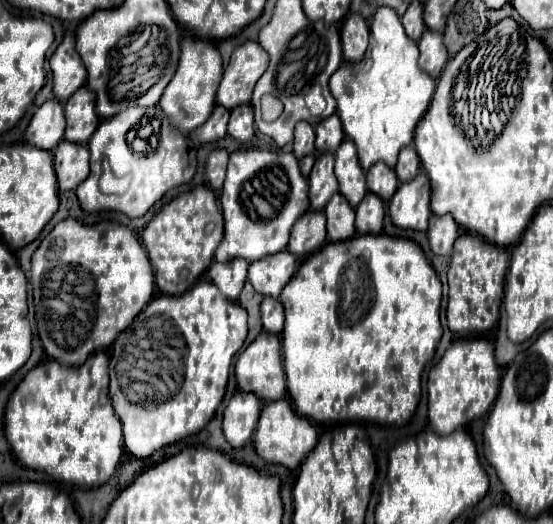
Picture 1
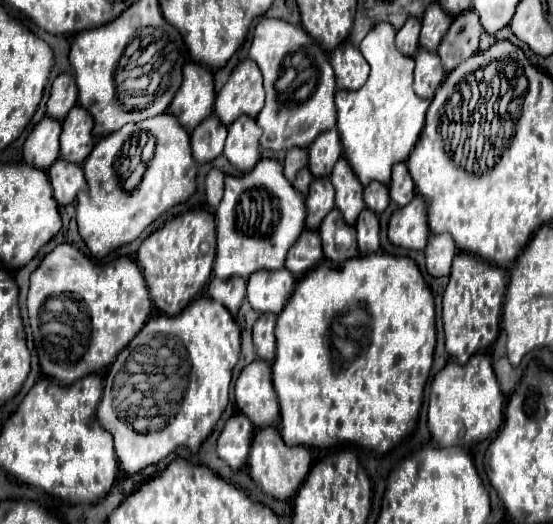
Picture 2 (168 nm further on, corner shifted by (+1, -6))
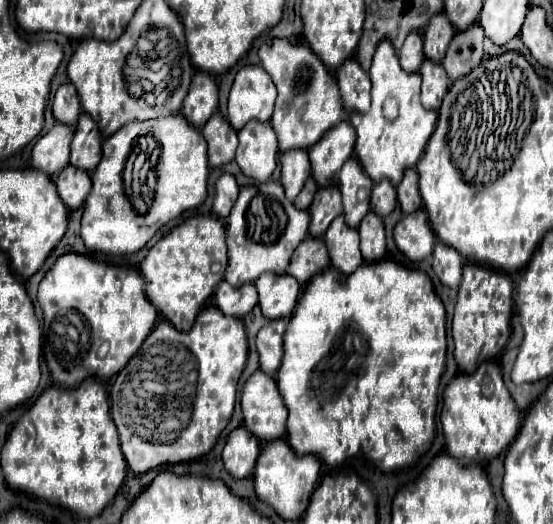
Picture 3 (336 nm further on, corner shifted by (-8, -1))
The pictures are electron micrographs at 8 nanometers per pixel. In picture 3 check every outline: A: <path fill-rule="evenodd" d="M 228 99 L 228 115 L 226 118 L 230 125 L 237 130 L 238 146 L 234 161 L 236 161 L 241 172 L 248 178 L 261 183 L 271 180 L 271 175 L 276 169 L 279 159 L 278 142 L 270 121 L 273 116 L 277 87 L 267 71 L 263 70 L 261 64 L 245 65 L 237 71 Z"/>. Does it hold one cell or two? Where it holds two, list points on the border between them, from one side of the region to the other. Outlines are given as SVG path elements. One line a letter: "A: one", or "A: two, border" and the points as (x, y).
A: two, border (268, 122), (261, 122), (256, 118), (251, 119), (237, 130)

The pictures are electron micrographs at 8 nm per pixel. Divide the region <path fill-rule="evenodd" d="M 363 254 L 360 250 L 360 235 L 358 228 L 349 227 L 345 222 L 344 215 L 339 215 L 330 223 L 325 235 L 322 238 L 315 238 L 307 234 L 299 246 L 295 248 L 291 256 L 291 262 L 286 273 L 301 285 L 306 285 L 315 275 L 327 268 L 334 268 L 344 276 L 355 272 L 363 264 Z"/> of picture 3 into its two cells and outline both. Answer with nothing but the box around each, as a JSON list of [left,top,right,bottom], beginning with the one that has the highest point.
[[322,214,363,275],[286,234,330,285]]

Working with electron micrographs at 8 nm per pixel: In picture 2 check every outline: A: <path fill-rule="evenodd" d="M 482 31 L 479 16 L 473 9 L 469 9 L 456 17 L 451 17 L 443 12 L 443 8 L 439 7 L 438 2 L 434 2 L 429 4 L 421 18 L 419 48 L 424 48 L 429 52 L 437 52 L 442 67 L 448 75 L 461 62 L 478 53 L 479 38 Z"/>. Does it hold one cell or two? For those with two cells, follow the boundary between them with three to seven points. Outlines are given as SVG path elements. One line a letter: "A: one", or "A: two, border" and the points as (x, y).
A: two, border (453, 17), (436, 48), (437, 51)

